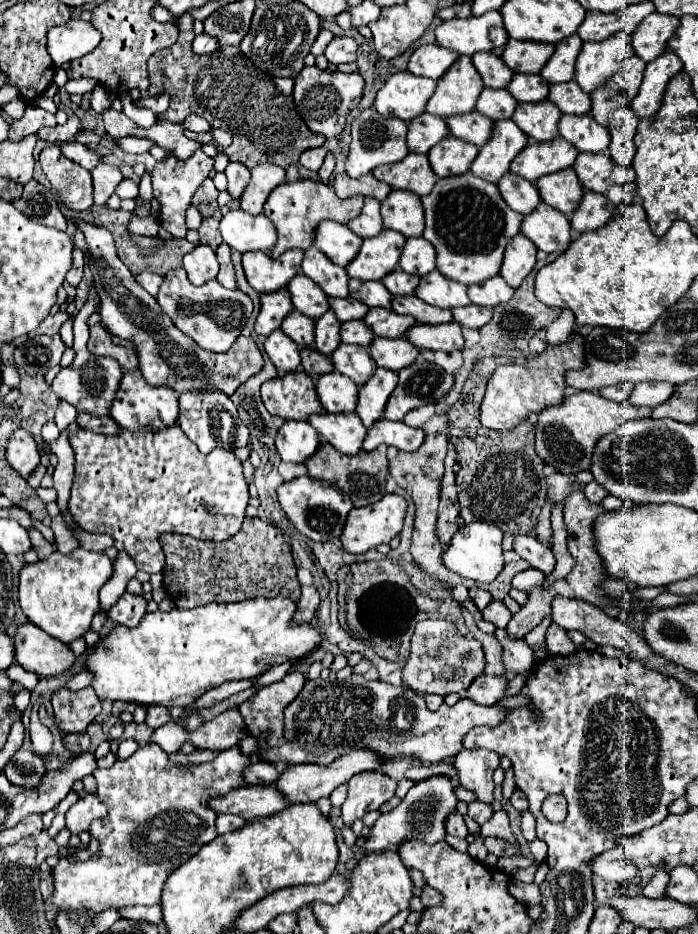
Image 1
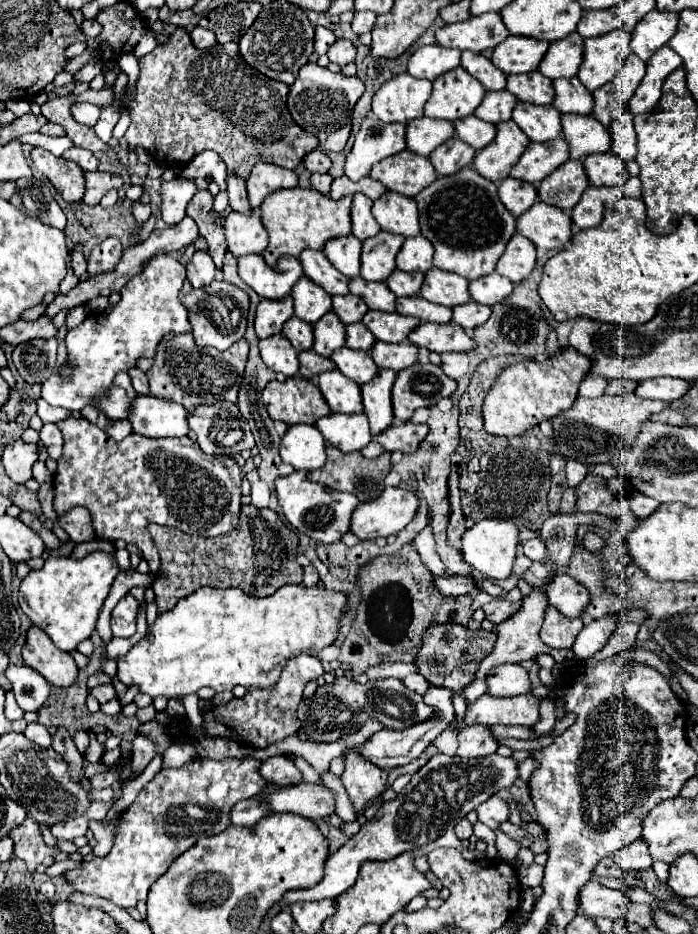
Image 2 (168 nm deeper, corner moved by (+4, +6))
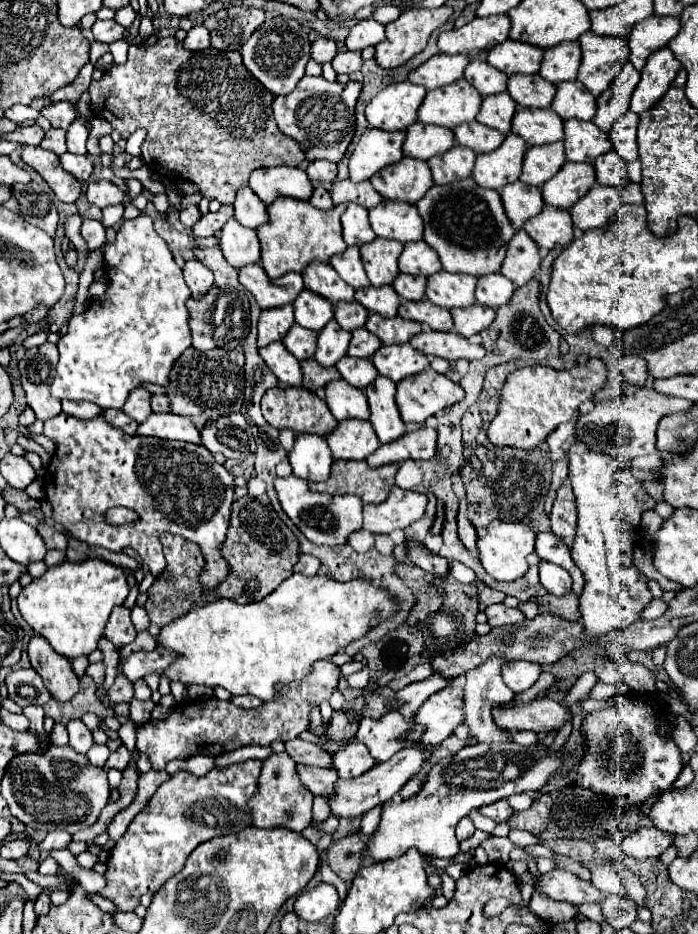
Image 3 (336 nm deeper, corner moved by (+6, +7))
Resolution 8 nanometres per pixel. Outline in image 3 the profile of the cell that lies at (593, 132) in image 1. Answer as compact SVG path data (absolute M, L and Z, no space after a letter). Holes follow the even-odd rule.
M570 119L564 123L566 157L574 163L592 163L598 155L612 149L608 133L598 129L592 121Z

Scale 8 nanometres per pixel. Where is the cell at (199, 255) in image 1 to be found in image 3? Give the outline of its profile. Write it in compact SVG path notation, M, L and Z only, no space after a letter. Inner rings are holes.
M198 259L186 261L186 265L182 267L182 271L184 271L184 281L190 287L194 299L202 299L212 289L214 275Z

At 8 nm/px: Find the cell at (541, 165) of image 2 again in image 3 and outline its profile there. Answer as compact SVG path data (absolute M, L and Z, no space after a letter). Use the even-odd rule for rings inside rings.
M562 141L530 147L524 155L524 169L522 169L520 181L526 185L542 187L544 181L548 181L558 173L564 161L566 161L566 155L564 155Z

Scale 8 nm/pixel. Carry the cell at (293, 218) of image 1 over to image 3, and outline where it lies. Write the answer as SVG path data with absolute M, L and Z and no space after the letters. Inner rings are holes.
M278 197L268 207L270 223L258 227L258 239L262 245L262 267L270 279L278 279L284 273L296 271L302 273L312 261L328 263L332 255L344 253L346 243L342 239L340 217L346 211L346 205L336 205L328 211L320 211L312 207L308 201L294 201L286 197Z

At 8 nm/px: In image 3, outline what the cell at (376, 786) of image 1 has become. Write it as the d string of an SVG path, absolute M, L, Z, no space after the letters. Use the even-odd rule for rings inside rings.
M352 741L334 755L334 769L340 777L358 777L376 765L370 751L360 741Z

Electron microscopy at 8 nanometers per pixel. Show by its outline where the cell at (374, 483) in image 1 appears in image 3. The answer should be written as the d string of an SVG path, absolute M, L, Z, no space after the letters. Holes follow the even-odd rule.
M334 461L330 479L326 483L312 483L310 489L332 495L358 495L364 505L382 503L396 485L394 477L398 467L400 465L394 463L372 469L366 461Z

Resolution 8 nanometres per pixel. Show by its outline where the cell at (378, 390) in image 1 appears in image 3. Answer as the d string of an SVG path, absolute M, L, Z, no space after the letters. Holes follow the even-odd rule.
M382 375L372 385L366 387L366 397L372 411L370 423L382 443L396 441L406 433L394 395L396 395L396 383Z

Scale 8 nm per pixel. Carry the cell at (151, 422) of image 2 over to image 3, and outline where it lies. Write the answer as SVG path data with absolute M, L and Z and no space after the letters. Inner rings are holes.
M152 413L146 423L140 423L138 435L158 437L158 439L172 439L172 441L186 441L200 445L200 431L192 425L190 419L174 415L174 413Z

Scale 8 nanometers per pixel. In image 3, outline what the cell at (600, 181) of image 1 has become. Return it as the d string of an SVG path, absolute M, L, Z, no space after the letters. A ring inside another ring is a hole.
M614 149L600 155L594 161L594 167L596 167L596 179L598 179L600 185L610 185L610 187L616 187L616 189L624 189L630 183L626 163L618 157L618 153L614 153Z

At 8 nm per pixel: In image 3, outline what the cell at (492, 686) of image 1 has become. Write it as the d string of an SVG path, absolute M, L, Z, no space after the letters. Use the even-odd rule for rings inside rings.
M508 661L506 665L502 665L504 683L514 693L522 693L528 687L532 687L538 681L540 673L542 673L542 667L538 663L530 663L530 661Z

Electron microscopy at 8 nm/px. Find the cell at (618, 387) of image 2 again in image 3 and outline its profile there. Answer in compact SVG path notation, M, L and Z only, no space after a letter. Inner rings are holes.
M630 353L630 355L622 355L618 359L618 367L622 369L626 381L630 385L642 385L646 381L646 361L642 361L642 357Z

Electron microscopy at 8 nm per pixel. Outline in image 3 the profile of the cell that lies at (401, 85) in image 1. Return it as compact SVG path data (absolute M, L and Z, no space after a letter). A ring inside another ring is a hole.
M410 81L392 83L382 89L366 107L366 121L382 131L406 131L416 123L416 111L426 97L422 85Z

